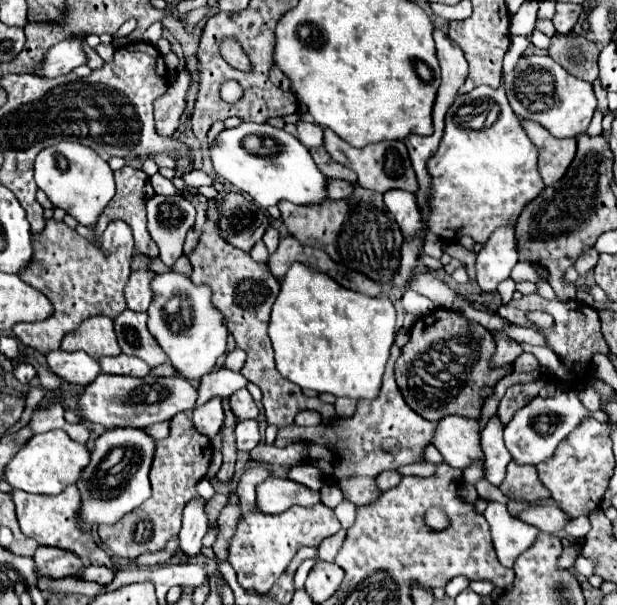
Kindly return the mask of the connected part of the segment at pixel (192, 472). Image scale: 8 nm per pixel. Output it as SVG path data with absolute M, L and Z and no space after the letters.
M177 413L169 421L169 437L155 441L155 455L149 471L153 495L143 505L121 517L121 521L113 525L99 525L99 537L103 545L115 555L125 559L137 559L143 553L163 551L167 541L175 537L181 529L185 505L191 499L199 497L195 485L205 477L211 459L213 459L211 441L197 433L187 413Z

